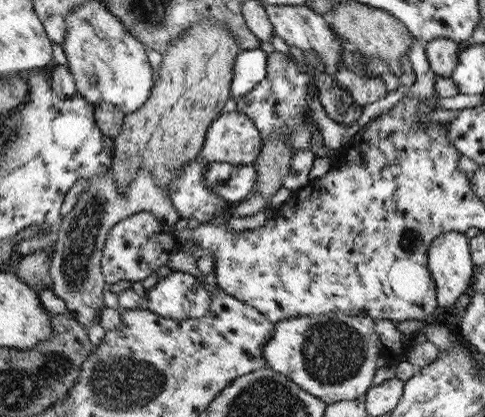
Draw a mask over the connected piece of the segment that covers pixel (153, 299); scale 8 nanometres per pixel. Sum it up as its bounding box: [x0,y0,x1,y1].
[145,272,211,320]

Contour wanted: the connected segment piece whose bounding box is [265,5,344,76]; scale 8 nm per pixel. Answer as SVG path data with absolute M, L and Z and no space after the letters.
M265 5L265 11L272 23L276 36L283 38L287 44L300 48L303 52L318 52L324 61L326 73L334 76L336 74L336 64L340 62L340 50L344 49L339 37L335 36L334 29L328 23L328 19L320 13L312 12L306 5Z

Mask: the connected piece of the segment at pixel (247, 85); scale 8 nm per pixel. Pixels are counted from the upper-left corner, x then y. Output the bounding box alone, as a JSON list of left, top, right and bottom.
[231,49,267,99]

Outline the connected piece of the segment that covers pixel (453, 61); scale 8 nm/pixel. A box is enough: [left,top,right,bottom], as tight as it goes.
[424,38,458,77]

